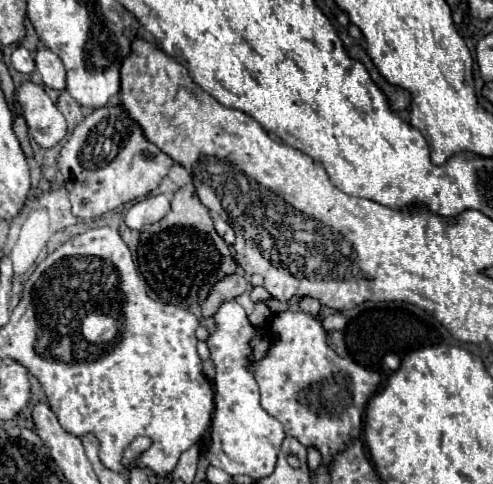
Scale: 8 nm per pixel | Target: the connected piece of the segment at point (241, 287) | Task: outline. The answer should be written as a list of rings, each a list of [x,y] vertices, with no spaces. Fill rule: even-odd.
[[[238,274],[224,278],[220,284],[216,284],[216,288],[210,292],[208,300],[202,304],[202,316],[204,316],[204,318],[214,316],[216,310],[218,310],[224,302],[234,300],[236,296],[244,294],[246,288],[248,288],[248,282],[246,282],[242,276],[238,276]]]

